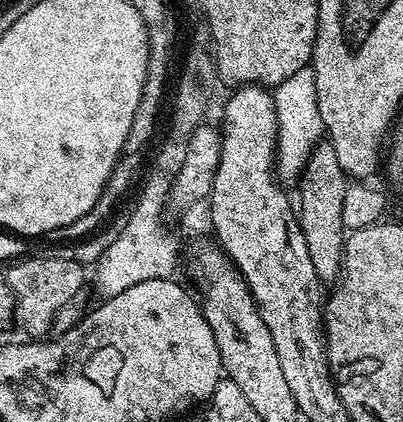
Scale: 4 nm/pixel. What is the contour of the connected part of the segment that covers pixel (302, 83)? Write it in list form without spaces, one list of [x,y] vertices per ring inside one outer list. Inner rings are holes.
[[[312,67],[297,70],[283,83],[276,85],[273,93],[277,118],[275,166],[282,179],[284,177],[296,179],[304,171],[314,146],[320,143],[324,135],[322,119],[319,116],[318,99],[315,98],[315,78]]]

